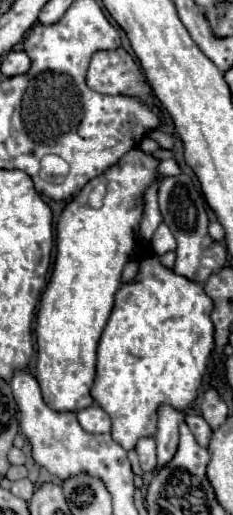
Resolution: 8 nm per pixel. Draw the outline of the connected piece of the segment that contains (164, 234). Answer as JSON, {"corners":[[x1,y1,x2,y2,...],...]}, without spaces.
{"corners":[[166,223,158,225,158,229,154,231,150,243,152,243,152,249,154,249,156,255,164,255,168,251,176,251,176,239,174,239,174,235,168,229]]}

